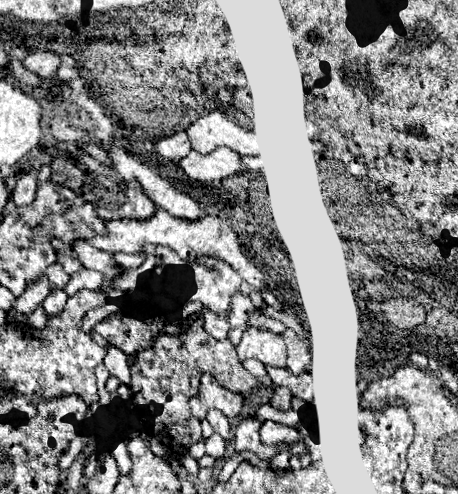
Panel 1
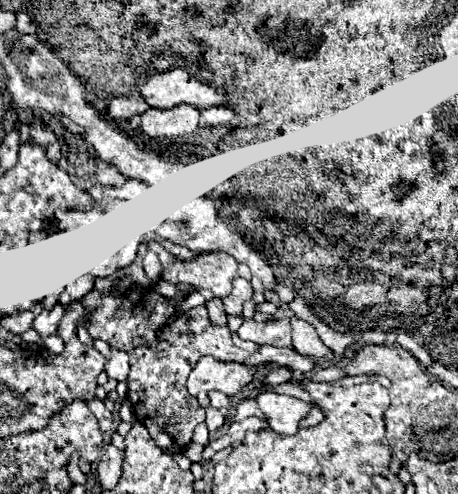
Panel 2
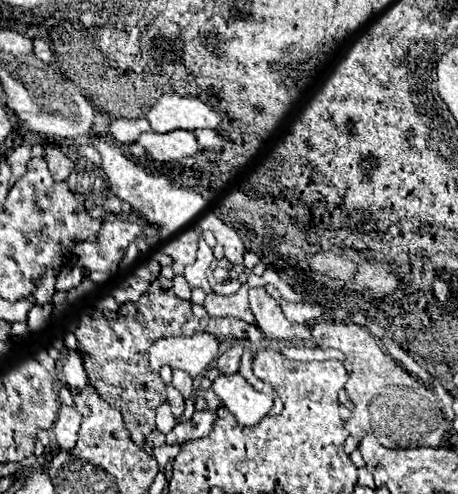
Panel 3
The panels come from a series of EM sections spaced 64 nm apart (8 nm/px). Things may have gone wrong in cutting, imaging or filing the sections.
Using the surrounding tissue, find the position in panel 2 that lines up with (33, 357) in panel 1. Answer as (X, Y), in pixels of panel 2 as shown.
(32, 373)

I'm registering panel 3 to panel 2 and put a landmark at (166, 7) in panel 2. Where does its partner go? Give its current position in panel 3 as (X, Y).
(183, 32)

